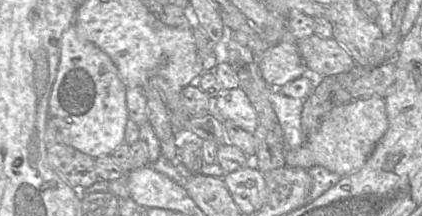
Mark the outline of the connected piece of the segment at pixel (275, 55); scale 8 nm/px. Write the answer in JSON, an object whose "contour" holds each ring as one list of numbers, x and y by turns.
{"contour":[[296,42,280,43,255,55,261,76,272,88,280,88,308,74]]}

